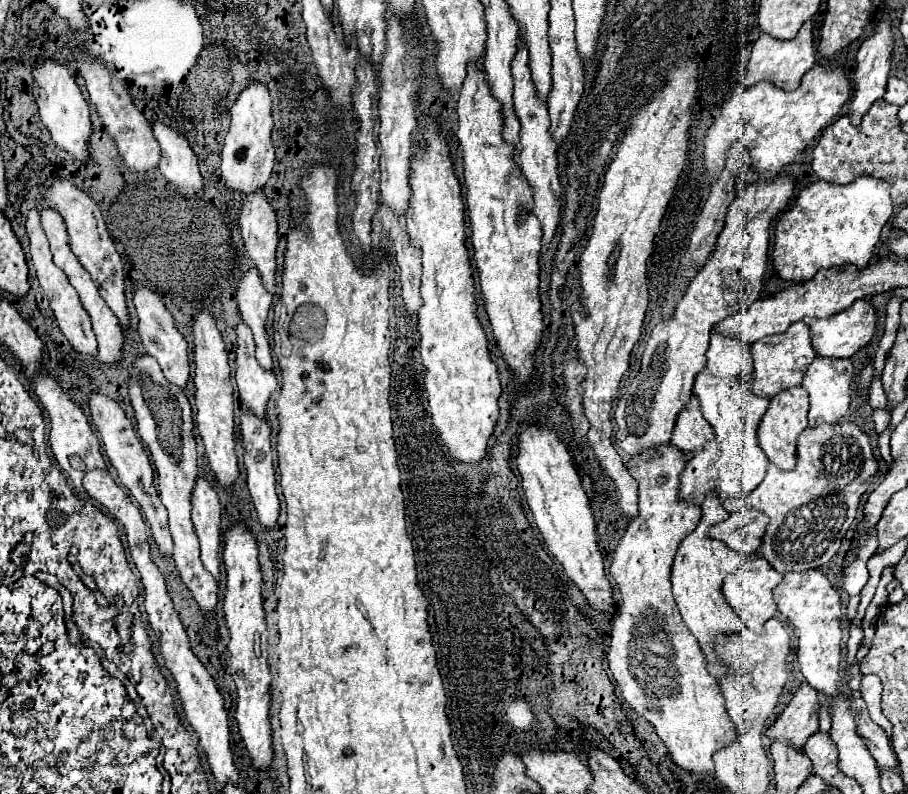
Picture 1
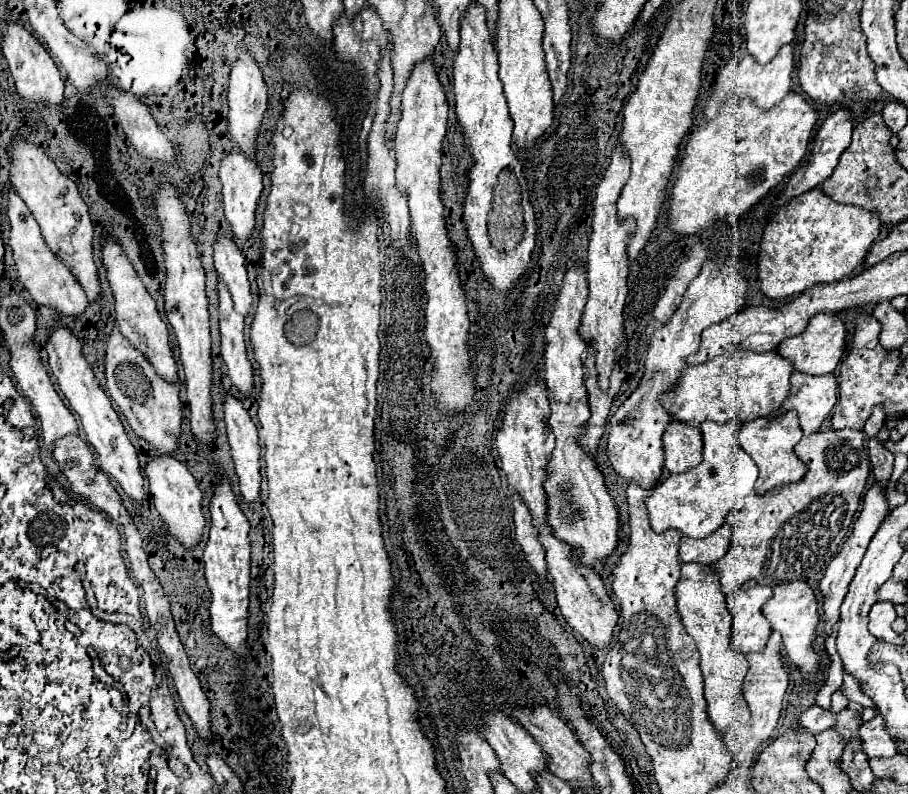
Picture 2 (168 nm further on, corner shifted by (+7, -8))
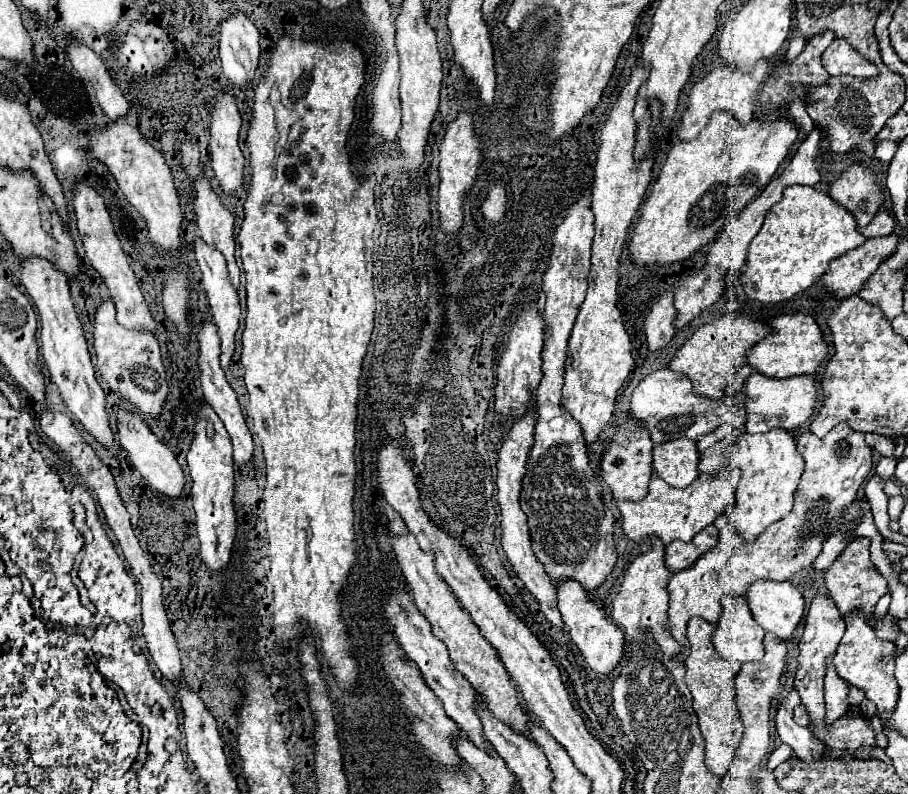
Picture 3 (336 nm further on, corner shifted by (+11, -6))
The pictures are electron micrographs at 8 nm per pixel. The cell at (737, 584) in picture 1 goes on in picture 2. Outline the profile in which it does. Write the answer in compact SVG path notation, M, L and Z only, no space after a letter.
M755 580L745 582L739 590L727 596L727 608L733 616L731 648L749 654L761 652L771 634L769 622L761 616L765 600L769 600L771 588L761 586Z

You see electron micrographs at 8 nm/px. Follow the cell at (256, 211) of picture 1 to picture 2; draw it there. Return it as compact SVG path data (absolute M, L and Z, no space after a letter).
M229 152L221 160L221 184L223 184L223 204L225 204L225 216L233 228L233 236L239 238L241 242L247 242L253 228L255 228L255 210L257 210L257 200L261 196L263 184L261 184L261 170L253 160L249 160L241 152Z

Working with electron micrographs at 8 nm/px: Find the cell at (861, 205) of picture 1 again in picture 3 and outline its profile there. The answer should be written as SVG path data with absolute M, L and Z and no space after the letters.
M789 186L783 192L781 202L777 202L765 216L763 228L759 230L759 234L753 238L751 246L749 246L749 256L747 256L747 272L741 276L743 288L747 292L747 296L751 300L759 300L763 304L777 304L783 300L789 300L791 296L807 290L811 284L815 284L827 270L829 264L843 256L849 250L859 248L861 244L865 244L865 236L861 234L853 214L849 214L849 210L845 210L841 204L837 204L835 200L831 200L829 194L813 188L813 186Z

